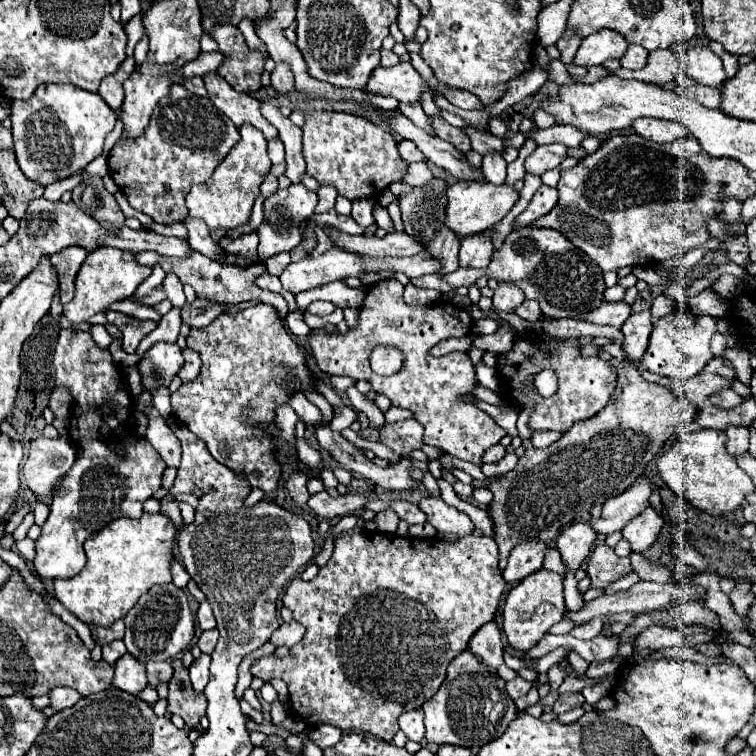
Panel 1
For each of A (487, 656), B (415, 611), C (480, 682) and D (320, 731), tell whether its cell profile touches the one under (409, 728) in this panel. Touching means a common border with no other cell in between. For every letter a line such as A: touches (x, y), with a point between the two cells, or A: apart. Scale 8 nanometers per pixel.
A: apart
B: touches (404, 712)
C: touches (424, 724)
D: apart

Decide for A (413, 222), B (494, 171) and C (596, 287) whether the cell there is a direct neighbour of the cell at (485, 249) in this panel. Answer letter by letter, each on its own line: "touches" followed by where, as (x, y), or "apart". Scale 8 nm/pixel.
A: touches (458, 253)
B: apart
C: touches (478, 267)

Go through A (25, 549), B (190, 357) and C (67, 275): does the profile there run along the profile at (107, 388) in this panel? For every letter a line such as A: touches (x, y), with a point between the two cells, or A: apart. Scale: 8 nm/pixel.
A: touches (35, 552)
B: apart
C: apart

